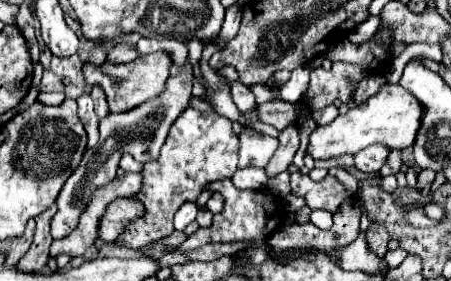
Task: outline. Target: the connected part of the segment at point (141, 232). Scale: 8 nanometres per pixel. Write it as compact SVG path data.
M187 107L183 115L171 125L167 141L161 147L159 159L143 163L141 179L143 191L135 195L145 207L145 215L133 219L123 235L113 241L115 245L125 245L129 249L143 249L149 243L155 243L173 233L173 215L177 209L187 203L195 201L199 193L213 181L223 177L233 177L237 171L237 155L239 153L239 137L231 129L231 121L215 111L203 113L199 109Z

